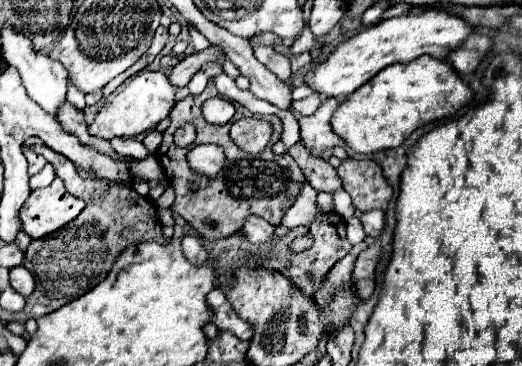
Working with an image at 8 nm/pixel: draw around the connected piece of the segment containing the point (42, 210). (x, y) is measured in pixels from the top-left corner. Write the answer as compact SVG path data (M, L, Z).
M55 178L47 188L33 190L19 216L31 238L43 238L65 226L65 208L73 208L73 218L77 218L85 202L71 196L61 178Z

